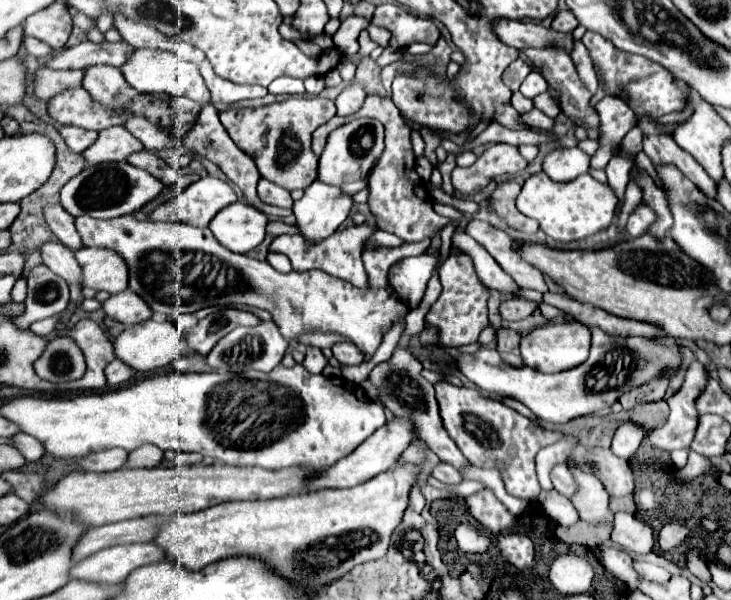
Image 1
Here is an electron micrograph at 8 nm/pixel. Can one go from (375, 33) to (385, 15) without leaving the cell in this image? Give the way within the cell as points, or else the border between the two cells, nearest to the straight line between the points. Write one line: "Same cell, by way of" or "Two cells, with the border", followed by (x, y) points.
Two cells, with the border (371, 23), (383, 26), (392, 32), (390, 45)

